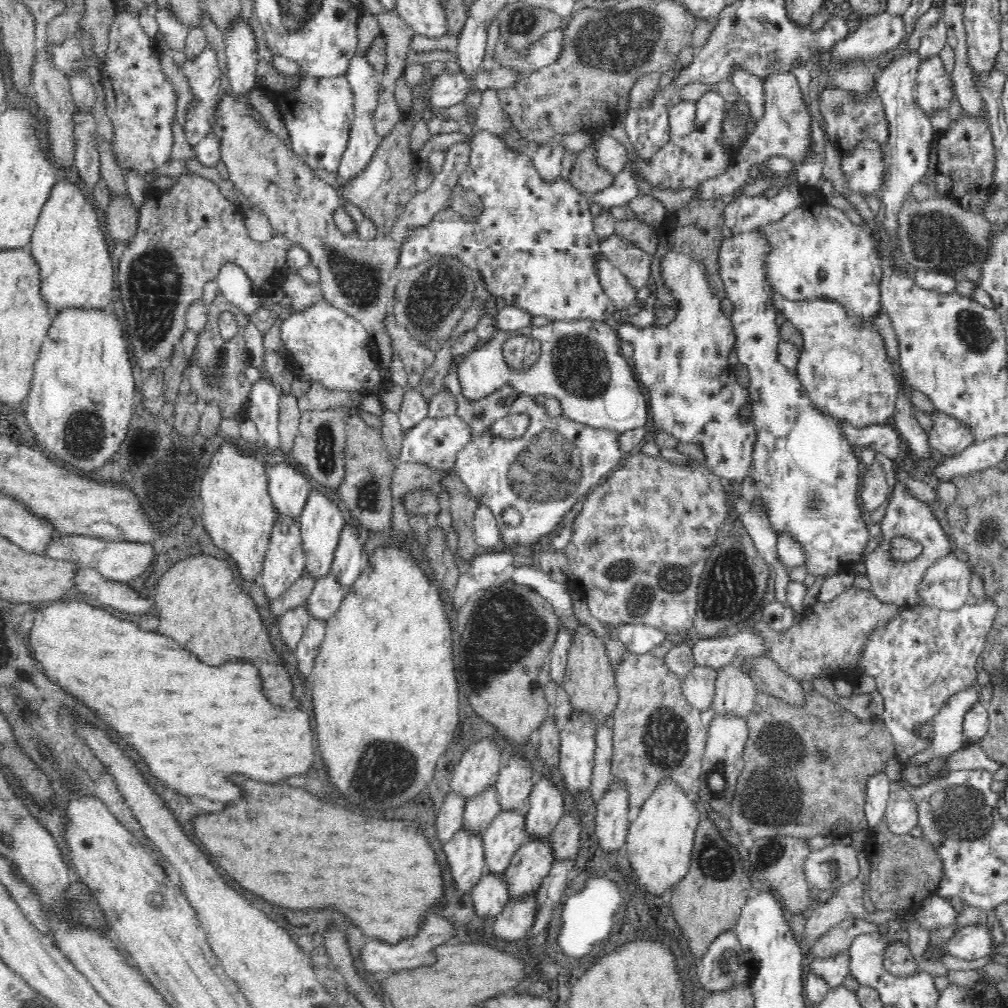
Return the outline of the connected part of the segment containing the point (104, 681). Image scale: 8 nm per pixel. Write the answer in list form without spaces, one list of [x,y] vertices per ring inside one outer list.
[[[70,600],[70,602],[53,601],[46,608],[34,608],[34,623],[32,628],[28,630],[26,635],[26,648],[32,654],[33,662],[40,662],[44,668],[44,678],[54,682],[56,686],[60,686],[60,690],[64,690],[66,694],[70,694],[80,706],[92,710],[96,714],[96,718],[106,724],[108,728],[112,728],[118,738],[124,740],[126,746],[130,746],[132,750],[136,750],[136,754],[144,760],[148,772],[160,780],[162,784],[166,784],[168,788],[178,790],[180,794],[186,796],[202,796],[208,800],[220,800],[220,802],[230,802],[236,800],[236,796],[240,796],[240,788],[236,788],[236,784],[228,784],[228,776],[230,774],[244,774],[252,780],[280,780],[286,776],[294,776],[294,774],[302,774],[312,766],[314,760],[314,748],[312,748],[312,724],[310,724],[310,716],[302,710],[288,710],[284,712],[284,708],[270,704],[268,700],[264,700],[264,694],[260,694],[260,676],[256,676],[256,668],[252,668],[252,664],[224,664],[224,666],[206,666],[200,664],[198,660],[192,660],[192,654],[184,648],[180,648],[178,644],[174,644],[172,638],[166,638],[162,634],[152,634],[152,632],[144,632],[142,628],[126,619],[120,619],[111,615],[103,609],[93,607],[89,604],[82,604],[80,601]]]

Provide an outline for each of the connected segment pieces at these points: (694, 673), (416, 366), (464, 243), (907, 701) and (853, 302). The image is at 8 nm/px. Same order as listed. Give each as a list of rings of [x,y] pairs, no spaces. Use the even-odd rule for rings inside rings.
[[[694,667],[691,672],[684,678],[681,678],[680,691],[684,695],[684,699],[691,704],[693,710],[696,713],[702,711],[708,711],[709,701],[712,700],[712,688],[713,688],[713,670],[708,667]]]
[[[392,314],[388,316],[386,325],[391,333],[393,348],[400,354],[404,366],[421,375],[431,368],[436,358],[434,350],[414,342],[410,333],[396,322]]]
[[[475,131],[475,136],[472,138],[470,164],[465,172],[460,174],[459,184],[468,188],[468,190],[474,190],[478,198],[484,204],[484,212],[476,218],[468,218],[468,216],[462,216],[452,208],[445,209],[437,212],[432,219],[432,222],[427,227],[422,227],[420,232],[414,232],[412,236],[408,236],[406,244],[402,247],[402,252],[399,256],[399,268],[407,269],[415,267],[417,264],[423,263],[430,257],[440,256],[452,256],[468,270],[472,271],[474,275],[480,274],[484,278],[484,284],[488,288],[490,296],[496,296],[496,298],[504,298],[506,306],[513,306],[521,308],[530,313],[531,316],[546,316],[550,320],[576,320],[582,322],[587,319],[592,320],[606,320],[608,322],[615,322],[617,316],[617,310],[614,306],[613,300],[604,292],[601,280],[599,277],[599,255],[602,253],[600,249],[601,240],[593,231],[593,217],[590,213],[591,199],[587,195],[583,195],[578,192],[576,188],[570,185],[564,175],[554,182],[544,182],[540,179],[538,172],[533,166],[530,158],[530,153],[525,153],[524,156],[519,156],[518,153],[510,151],[496,135],[492,135],[488,131]]]
[[[986,599],[956,611],[916,607],[903,610],[884,627],[866,632],[869,636],[858,663],[861,672],[876,680],[876,691],[884,699],[882,718],[899,744],[897,758],[902,764],[931,745],[931,738],[917,737],[914,729],[930,722],[952,695],[975,685],[979,657],[996,612],[995,604]]]
[[[827,203],[820,208],[809,210],[806,204],[797,209],[782,220],[763,226],[764,233],[772,240],[772,251],[767,256],[767,282],[773,290],[789,301],[804,300],[805,297],[830,296],[833,300],[840,300],[847,307],[848,312],[854,312],[855,316],[867,317],[867,320],[875,320],[882,309],[880,302],[880,259],[876,258],[877,244],[875,233],[854,225],[848,215],[842,209]],[[824,270],[826,276],[820,280],[818,274]]]

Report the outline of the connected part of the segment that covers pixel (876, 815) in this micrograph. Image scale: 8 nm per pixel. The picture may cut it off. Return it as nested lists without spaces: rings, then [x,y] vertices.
[[[880,773],[872,776],[868,780],[866,789],[866,804],[864,804],[864,814],[868,820],[868,827],[875,827],[882,819],[886,810],[887,800],[889,799],[889,786],[893,778]]]

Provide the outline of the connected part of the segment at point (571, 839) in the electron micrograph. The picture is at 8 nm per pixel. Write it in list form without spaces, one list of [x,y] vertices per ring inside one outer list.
[[[578,813],[564,814],[551,832],[553,862],[574,861],[580,847],[581,818]]]

